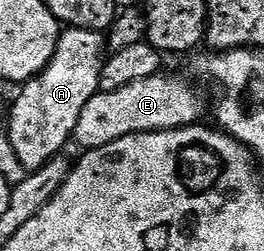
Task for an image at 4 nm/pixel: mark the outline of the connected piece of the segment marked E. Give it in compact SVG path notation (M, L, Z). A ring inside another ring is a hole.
M160 74L141 78L141 82L133 82L130 86L121 86L121 90L96 92L89 102L85 102L81 118L77 118L73 140L83 150L100 148L129 134L187 128L190 124L200 123L202 114L203 96L189 81L179 76Z

